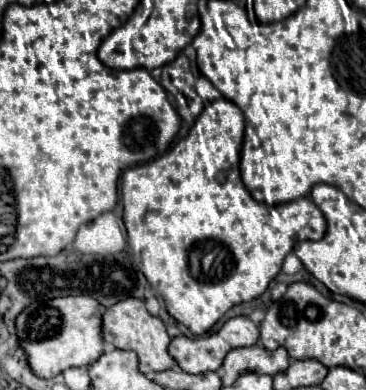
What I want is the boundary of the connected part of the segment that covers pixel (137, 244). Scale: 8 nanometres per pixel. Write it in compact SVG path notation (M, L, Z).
M217 98L203 108L189 134L169 152L147 164L131 166L121 176L123 222L133 258L165 300L167 312L197 336L211 330L231 306L259 298L297 240L321 240L325 234L325 216L311 198L275 206L253 200L239 176L243 128L241 110L227 98Z

